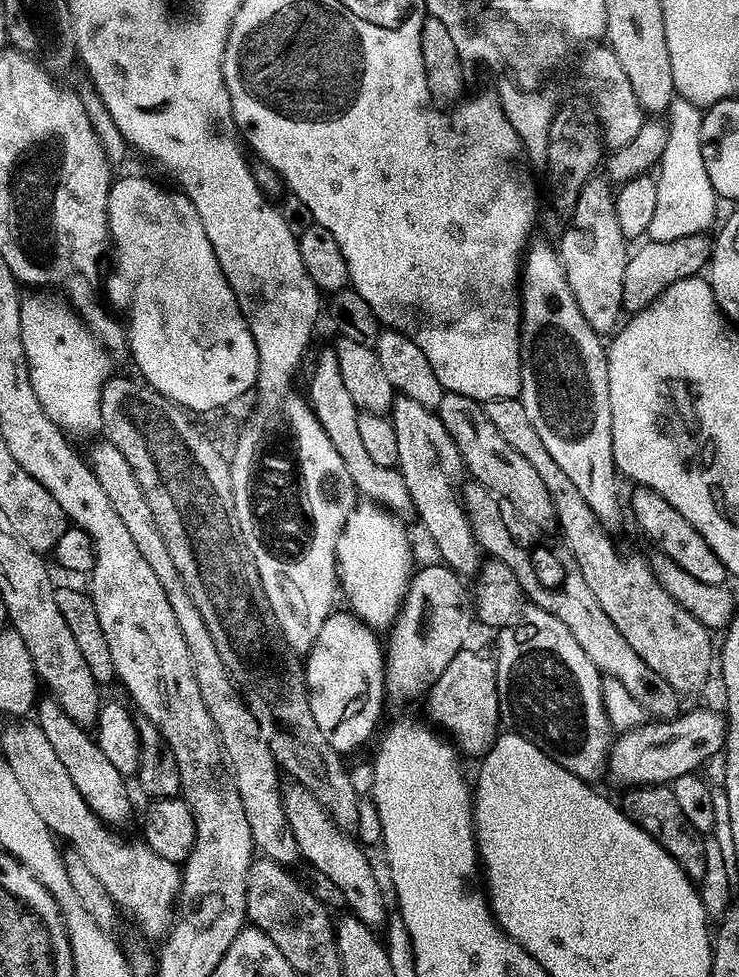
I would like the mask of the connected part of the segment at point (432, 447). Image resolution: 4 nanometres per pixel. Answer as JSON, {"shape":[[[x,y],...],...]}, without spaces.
{"shape":[[[397,395],[390,407],[390,419],[398,434],[399,471],[408,482],[415,513],[420,514],[423,531],[432,536],[435,551],[461,577],[472,578],[480,571],[482,551],[476,544],[461,493],[452,485],[448,468],[458,453],[452,436],[444,429],[440,417],[431,408],[424,408],[409,396]]]}

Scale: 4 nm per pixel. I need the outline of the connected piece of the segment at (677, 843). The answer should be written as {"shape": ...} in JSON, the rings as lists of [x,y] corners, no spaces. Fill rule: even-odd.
{"shape":[[[642,784],[629,787],[625,792],[628,793],[624,796],[622,807],[628,818],[633,820],[643,832],[650,834],[650,838],[654,838],[654,842],[658,842],[658,846],[662,846],[662,850],[666,850],[666,854],[670,854],[674,858],[674,862],[678,862],[678,866],[682,866],[682,870],[693,882],[699,882],[702,874],[706,874],[705,837],[686,818],[686,814],[682,814],[682,806],[678,806],[678,798],[674,798],[671,787],[667,784]]]}

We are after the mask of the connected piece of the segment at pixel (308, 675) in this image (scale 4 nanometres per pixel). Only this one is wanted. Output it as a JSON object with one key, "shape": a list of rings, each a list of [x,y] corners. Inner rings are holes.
{"shape":[[[333,610],[326,618],[326,622],[322,622],[322,630],[318,630],[318,638],[312,643],[312,648],[307,652],[302,665],[304,681],[308,683],[310,714],[314,714],[314,722],[318,722],[318,730],[322,730],[326,742],[330,742],[333,750],[347,754],[363,746],[380,720],[380,711],[384,708],[384,702],[386,703],[385,653],[382,651],[381,642],[379,644],[376,641],[377,633],[351,611],[343,611]]]}

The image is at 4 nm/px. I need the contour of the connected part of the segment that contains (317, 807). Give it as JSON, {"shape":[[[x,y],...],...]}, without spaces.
{"shape":[[[297,783],[291,787],[285,787],[282,795],[286,818],[300,847],[301,857],[305,861],[308,859],[315,871],[326,874],[326,878],[330,878],[330,882],[342,890],[343,903],[352,907],[349,908],[351,915],[369,924],[373,930],[379,929],[379,924],[385,923],[384,896],[380,893],[380,884],[376,881],[376,872],[367,854],[352,841],[349,833],[333,822],[332,815],[320,805],[316,795]]]}

